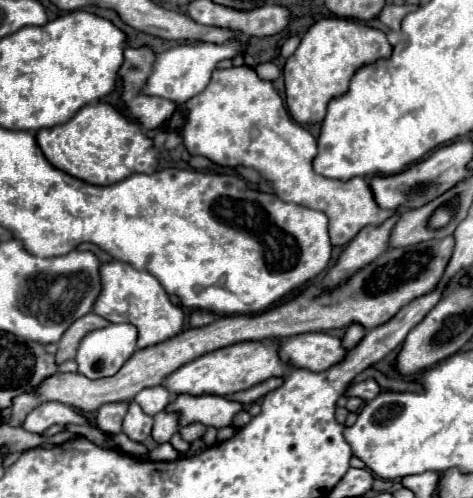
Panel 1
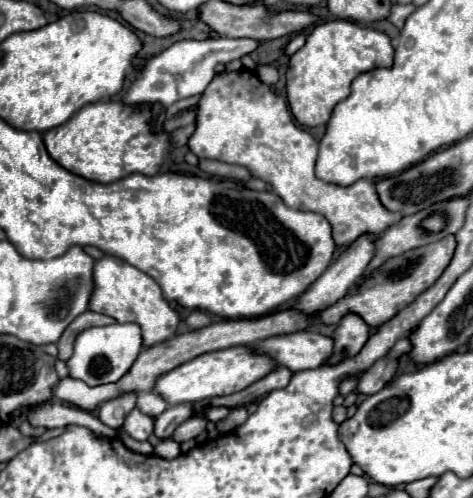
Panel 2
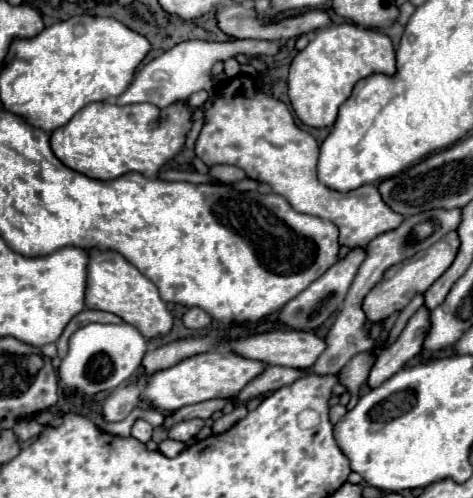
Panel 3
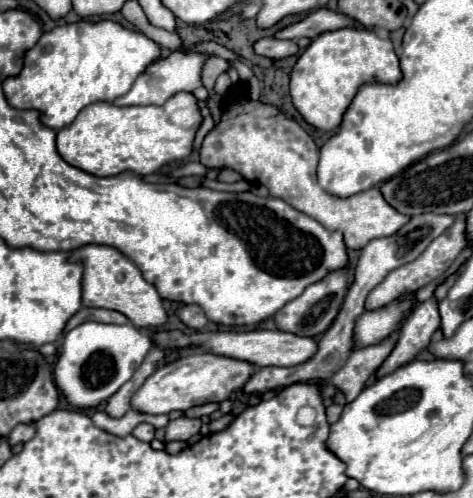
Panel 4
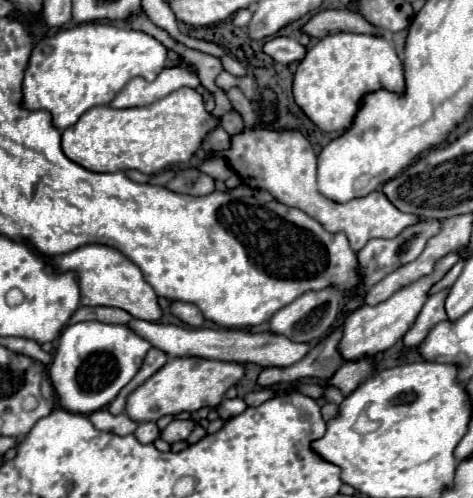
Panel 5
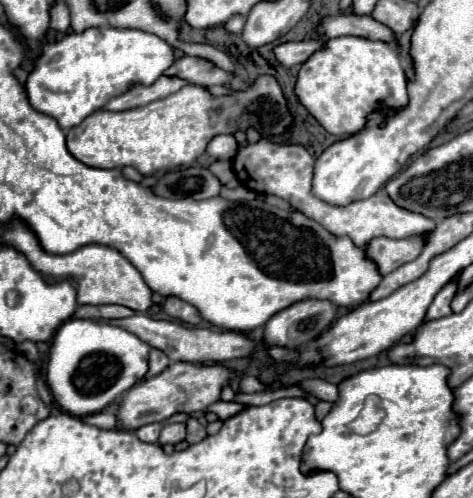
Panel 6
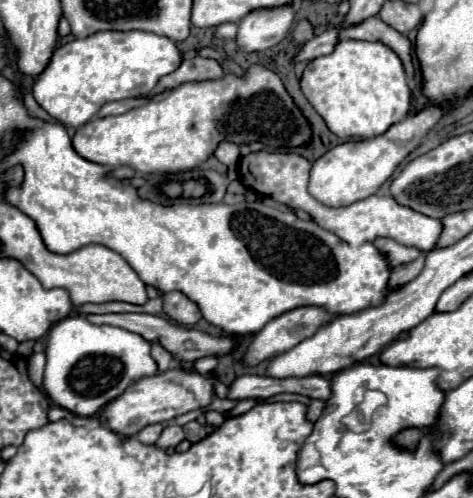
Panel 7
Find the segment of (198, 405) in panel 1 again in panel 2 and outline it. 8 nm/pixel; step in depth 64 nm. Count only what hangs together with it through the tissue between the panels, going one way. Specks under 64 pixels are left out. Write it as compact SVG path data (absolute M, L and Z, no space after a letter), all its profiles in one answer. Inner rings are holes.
M208 404L208 408L204 408L204 418L218 424L220 420L224 420L228 414L230 414L232 408L224 408L224 406L212 406Z

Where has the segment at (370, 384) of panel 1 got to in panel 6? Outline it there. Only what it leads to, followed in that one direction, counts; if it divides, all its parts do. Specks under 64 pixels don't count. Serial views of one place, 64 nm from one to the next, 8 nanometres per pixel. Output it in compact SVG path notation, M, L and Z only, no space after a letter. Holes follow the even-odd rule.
M456 282L446 284L446 286L436 294L436 298L432 300L432 304L428 306L428 312L426 312L426 316L424 316L424 322L450 316L450 314L452 314L452 310L450 310L450 300L452 300L454 292L456 292Z

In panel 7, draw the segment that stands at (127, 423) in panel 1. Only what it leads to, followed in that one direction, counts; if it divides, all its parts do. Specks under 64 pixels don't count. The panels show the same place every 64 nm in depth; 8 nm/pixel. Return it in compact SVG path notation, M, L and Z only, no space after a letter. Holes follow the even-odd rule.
M150 424L150 426L142 428L142 430L136 434L136 438L138 438L140 442L144 442L144 444L156 444L162 428L164 428L162 424Z

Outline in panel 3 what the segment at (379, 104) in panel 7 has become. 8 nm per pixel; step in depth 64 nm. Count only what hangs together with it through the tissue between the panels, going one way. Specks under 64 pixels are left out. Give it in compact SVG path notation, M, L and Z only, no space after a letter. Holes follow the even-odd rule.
M330 24L314 32L314 38L296 54L288 74L288 96L296 116L312 128L332 126L340 104L350 96L354 84L374 72L394 74L392 40L372 28L356 24Z

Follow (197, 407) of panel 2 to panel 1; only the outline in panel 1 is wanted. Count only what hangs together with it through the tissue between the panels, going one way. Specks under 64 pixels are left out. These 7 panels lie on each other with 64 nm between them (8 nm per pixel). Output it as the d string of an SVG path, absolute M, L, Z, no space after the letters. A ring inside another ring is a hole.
M158 412L154 416L154 428L152 428L152 438L158 444L164 444L172 438L174 432L178 432L178 416L172 412Z

